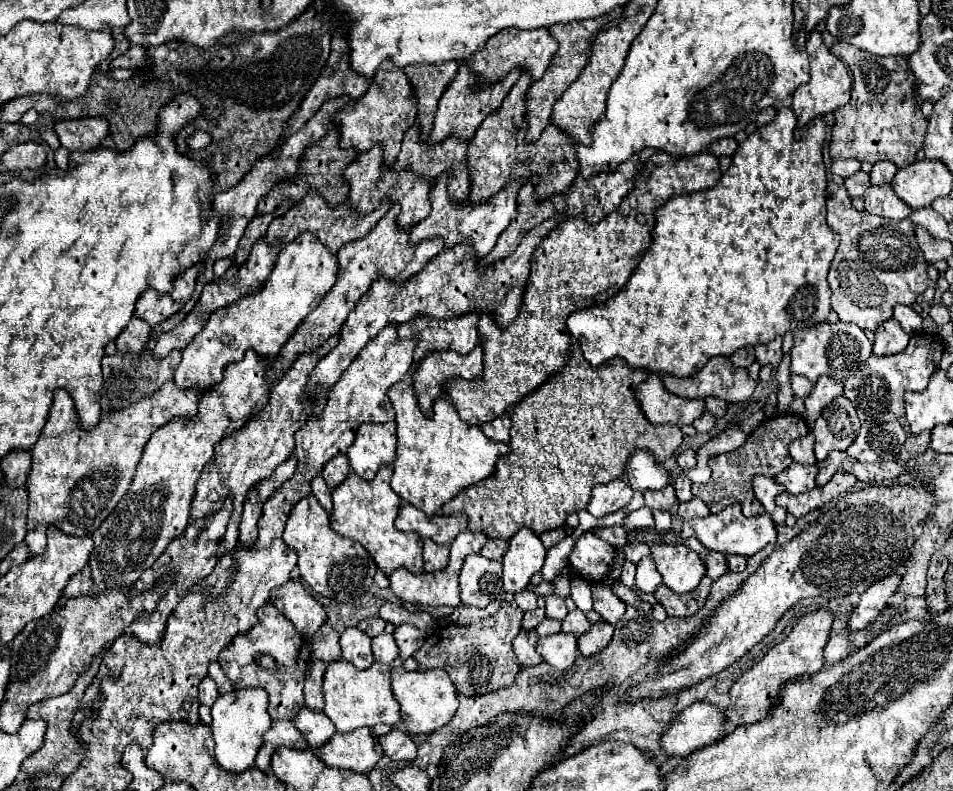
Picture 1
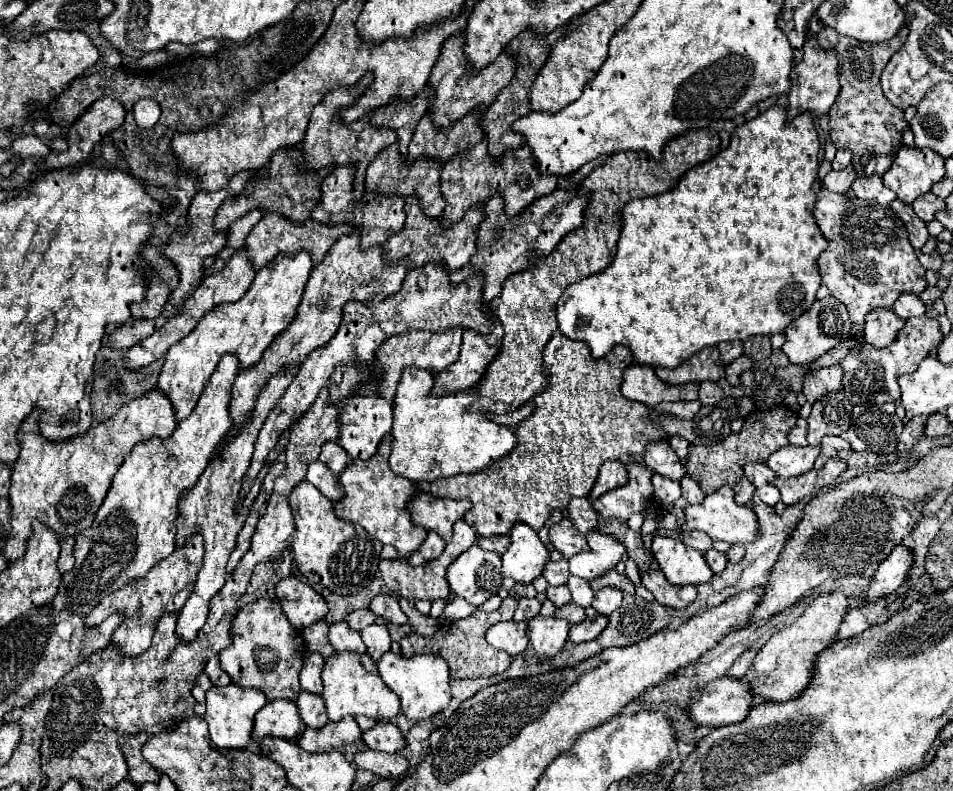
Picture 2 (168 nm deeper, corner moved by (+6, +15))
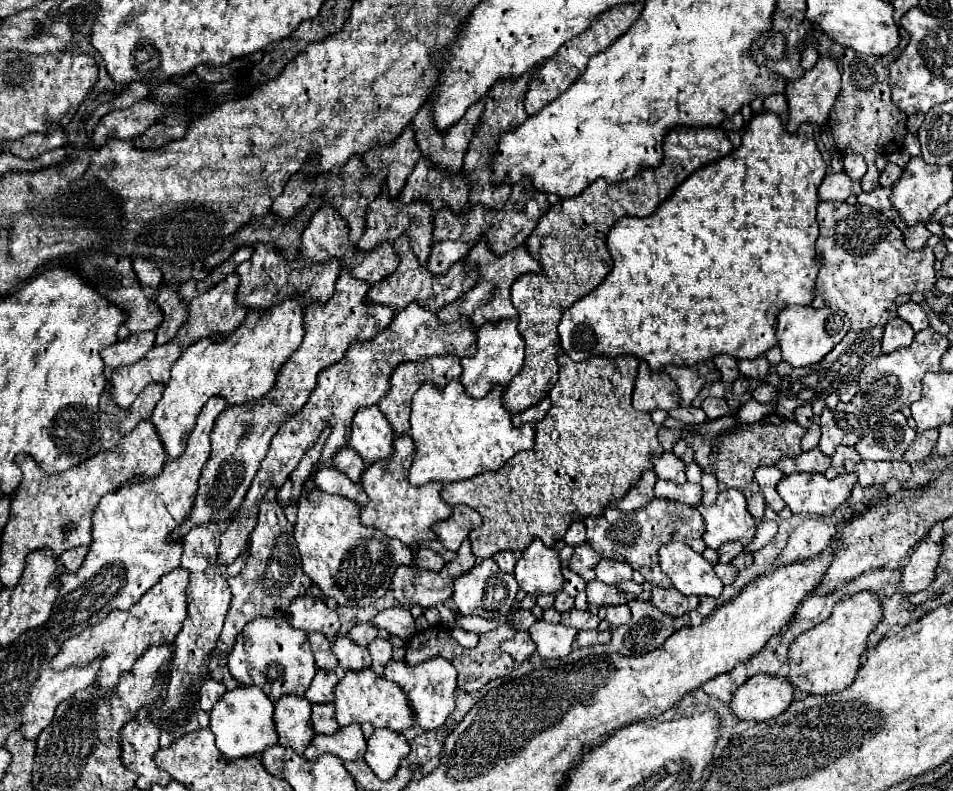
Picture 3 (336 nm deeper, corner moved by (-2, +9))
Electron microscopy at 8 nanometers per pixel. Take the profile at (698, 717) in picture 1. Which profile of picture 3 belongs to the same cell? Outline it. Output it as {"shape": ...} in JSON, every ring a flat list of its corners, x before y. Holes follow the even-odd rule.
{"shape":[[754,675,742,683,728,703,740,721,766,721,780,715,792,703,792,685,782,677]]}

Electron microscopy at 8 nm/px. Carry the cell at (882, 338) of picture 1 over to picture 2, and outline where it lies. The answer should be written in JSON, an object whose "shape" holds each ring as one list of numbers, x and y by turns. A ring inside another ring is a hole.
{"shape":[[876,309,866,317,864,341,872,343,878,349,886,347,892,339,896,339,902,327,904,327,904,319,900,319,894,311]]}

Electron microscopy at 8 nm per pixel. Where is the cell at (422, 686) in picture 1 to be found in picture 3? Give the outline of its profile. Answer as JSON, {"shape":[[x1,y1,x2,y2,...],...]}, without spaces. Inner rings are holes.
{"shape":[[432,657,420,665,408,665,390,661,384,669,384,677,402,687,416,715,416,723,422,729,438,729,454,709,454,689,456,689,456,669,444,657]]}

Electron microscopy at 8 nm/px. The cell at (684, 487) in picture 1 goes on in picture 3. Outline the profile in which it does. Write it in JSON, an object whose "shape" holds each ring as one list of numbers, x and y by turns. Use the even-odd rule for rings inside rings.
{"shape":[[664,453,660,457,654,457,652,465,656,467,656,475,660,479,670,479,674,483,686,481,686,465,674,453]]}

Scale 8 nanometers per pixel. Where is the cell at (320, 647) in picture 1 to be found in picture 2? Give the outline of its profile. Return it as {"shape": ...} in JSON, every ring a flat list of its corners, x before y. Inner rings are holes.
{"shape":[[316,621,316,623,308,625,302,631,302,637,304,637,306,647,310,651,314,651,314,653,320,653,324,659,328,659,328,657,334,655,334,649,328,643,328,623,326,621]]}

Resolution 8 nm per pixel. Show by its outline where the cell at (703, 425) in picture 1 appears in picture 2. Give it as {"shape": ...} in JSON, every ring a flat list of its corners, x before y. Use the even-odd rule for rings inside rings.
{"shape":[[678,401,678,403,664,403,662,407,656,407,658,411,666,411,672,413,680,419,692,419,696,415,696,411,700,409,700,401]]}

